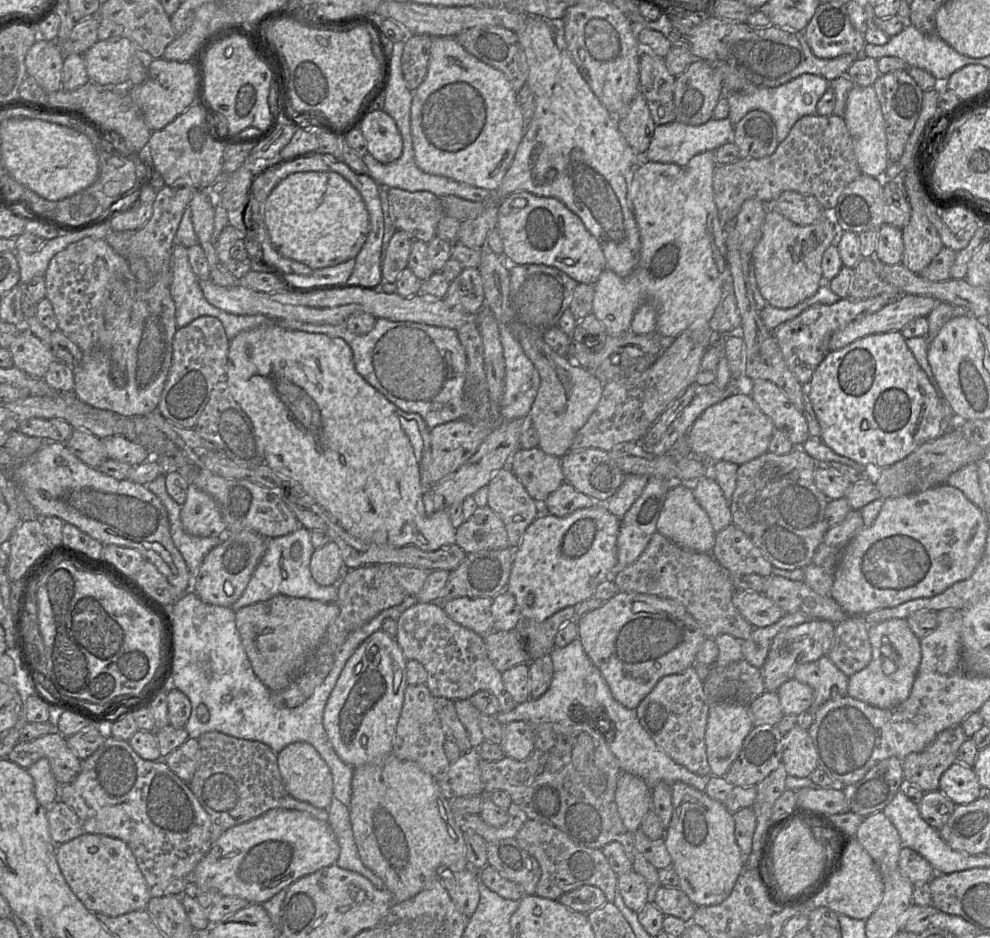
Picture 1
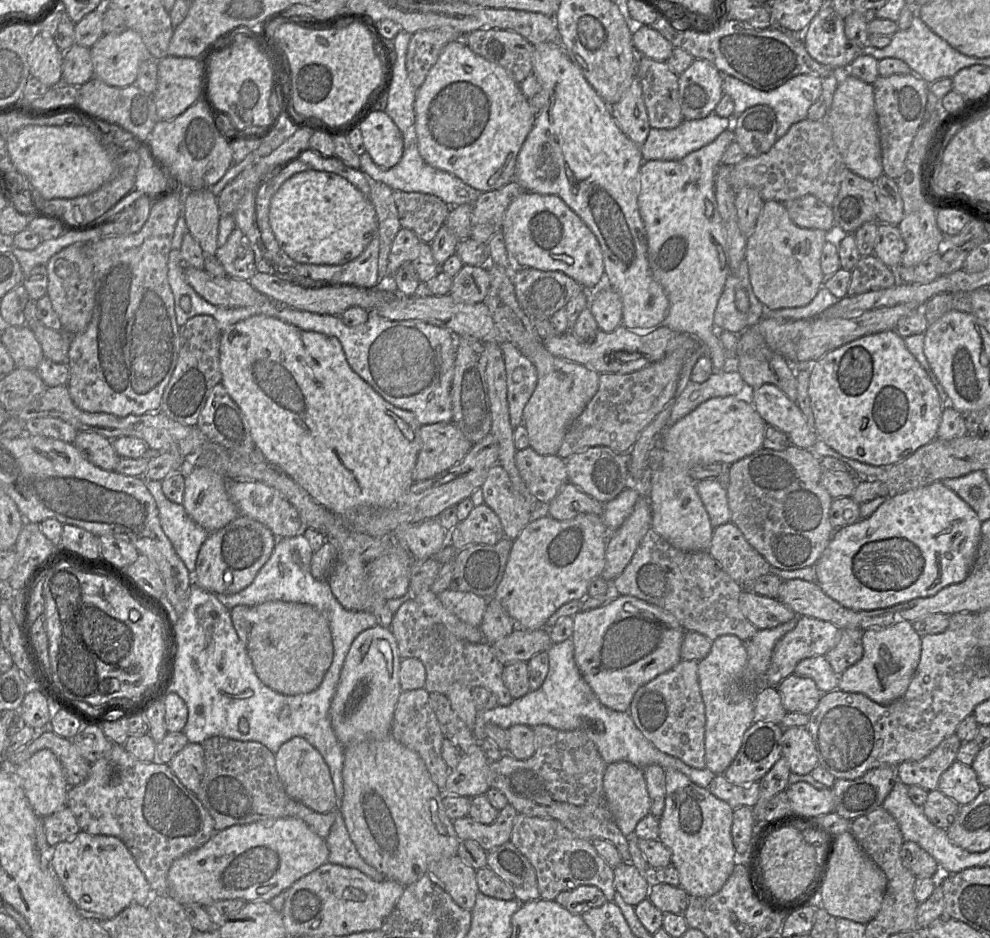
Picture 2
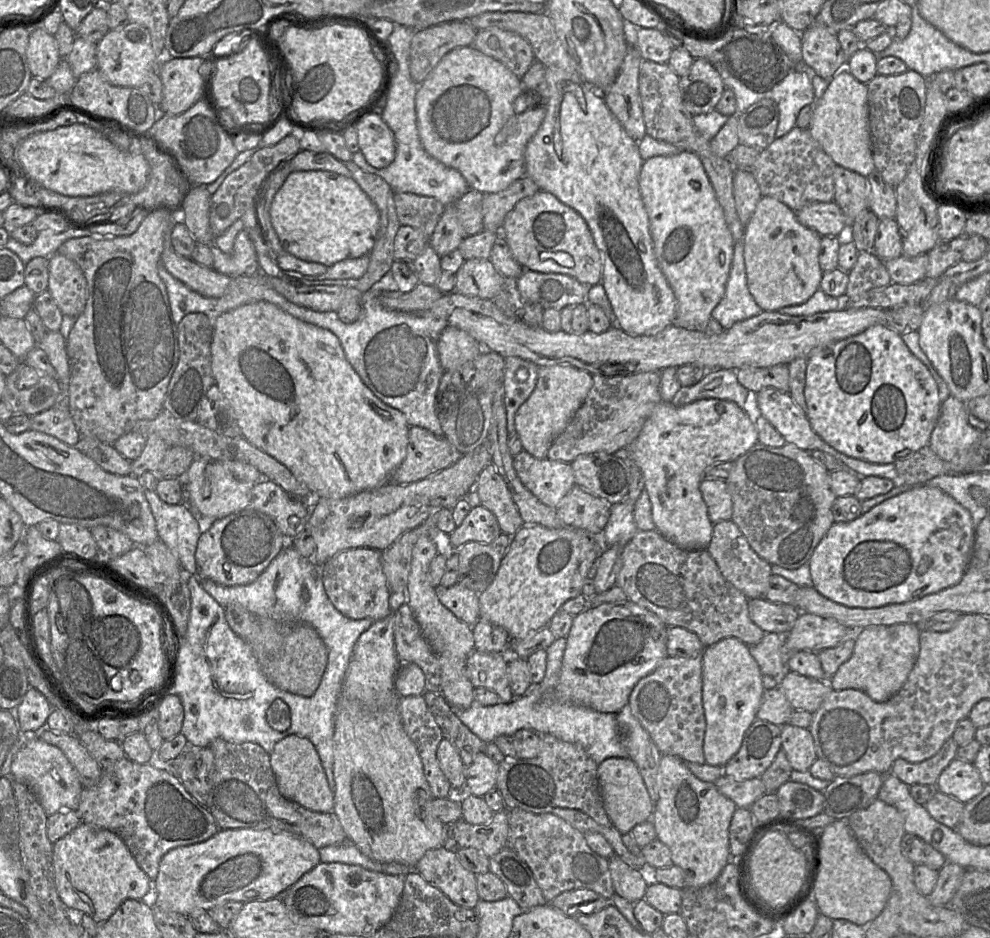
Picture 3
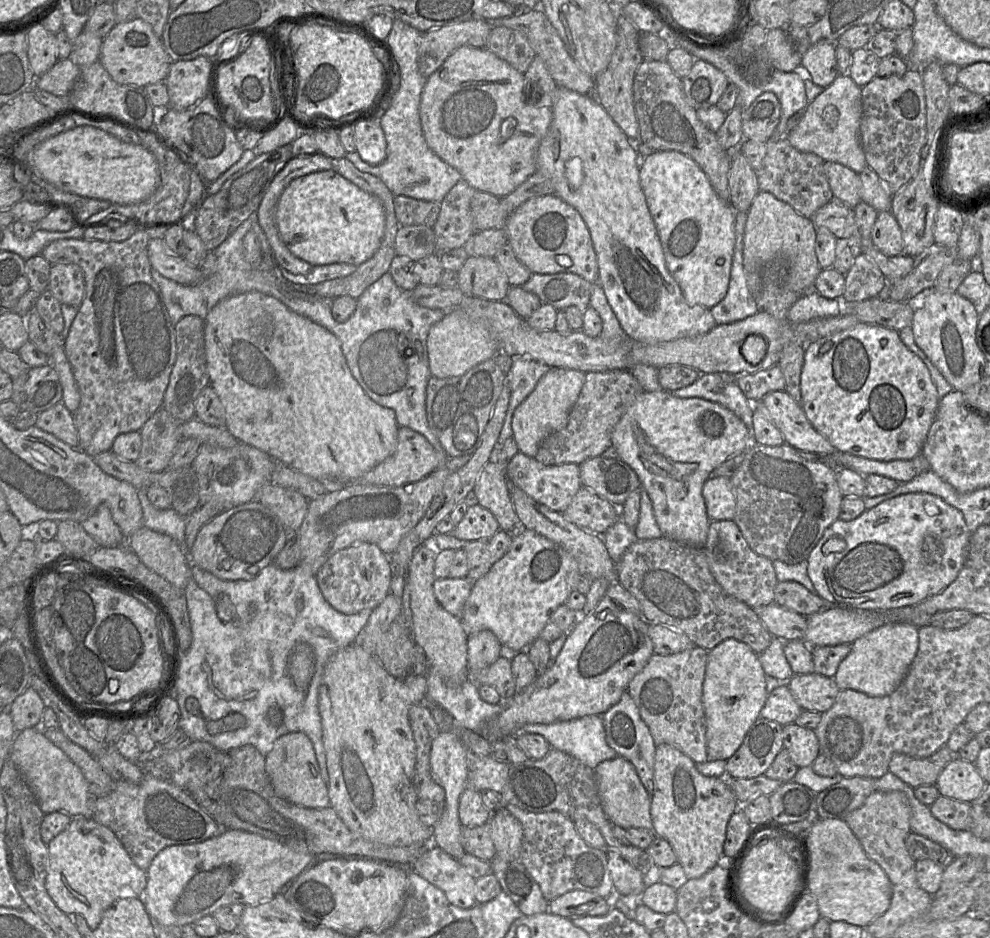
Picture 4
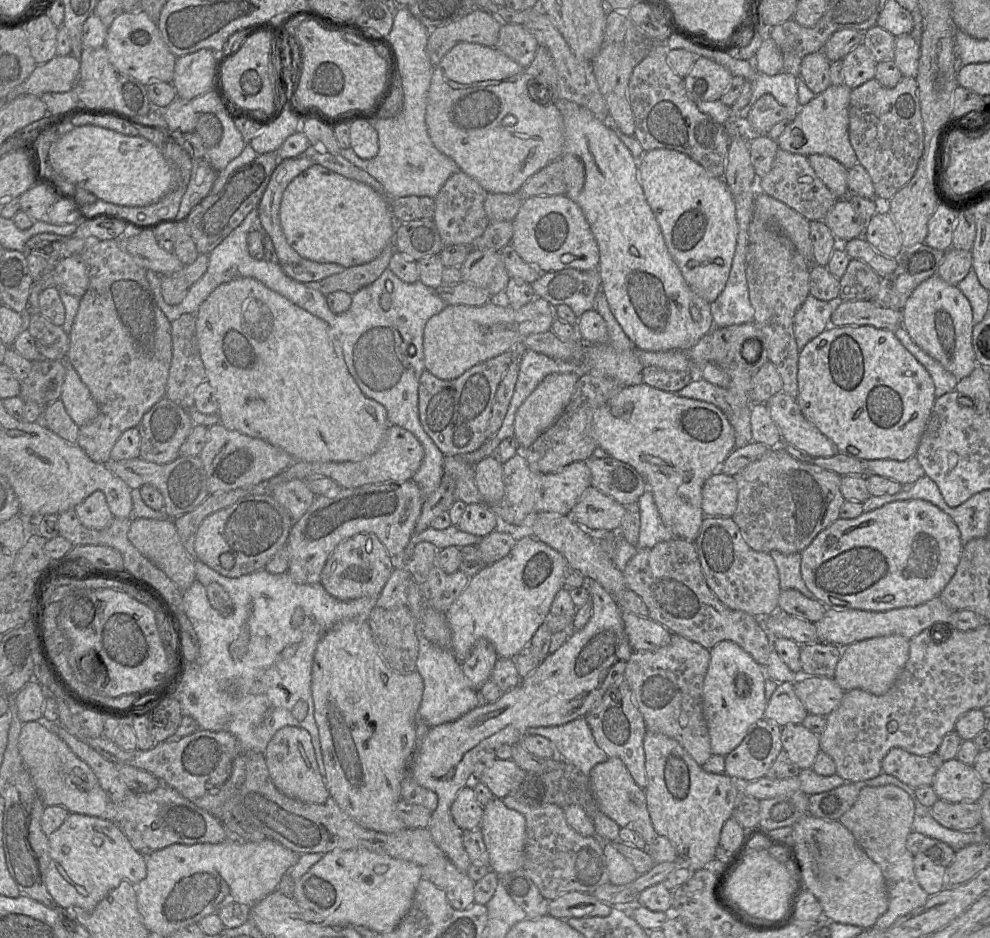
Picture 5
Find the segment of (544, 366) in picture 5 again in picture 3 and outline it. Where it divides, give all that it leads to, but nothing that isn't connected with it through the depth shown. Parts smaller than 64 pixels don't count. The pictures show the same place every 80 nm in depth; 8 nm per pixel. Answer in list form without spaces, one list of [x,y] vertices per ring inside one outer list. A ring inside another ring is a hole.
[[[516,356],[505,358],[504,404],[509,435],[516,432],[515,414],[533,393],[538,380],[538,370],[539,367],[532,361]]]

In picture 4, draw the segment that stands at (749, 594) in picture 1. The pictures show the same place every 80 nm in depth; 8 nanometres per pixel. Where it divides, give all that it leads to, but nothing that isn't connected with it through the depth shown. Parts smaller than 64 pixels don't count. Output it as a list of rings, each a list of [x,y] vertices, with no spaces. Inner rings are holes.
[[[776,603],[756,610],[772,637],[779,638],[784,642],[803,640],[807,629],[807,617]]]

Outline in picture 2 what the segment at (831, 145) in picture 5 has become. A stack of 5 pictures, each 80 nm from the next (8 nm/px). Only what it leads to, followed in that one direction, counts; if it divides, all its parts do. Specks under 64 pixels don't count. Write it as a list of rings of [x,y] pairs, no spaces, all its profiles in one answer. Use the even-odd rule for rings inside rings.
[[[846,71],[839,73],[839,83],[825,120],[832,130],[833,141],[851,172],[873,182],[884,174],[872,84],[865,83]]]

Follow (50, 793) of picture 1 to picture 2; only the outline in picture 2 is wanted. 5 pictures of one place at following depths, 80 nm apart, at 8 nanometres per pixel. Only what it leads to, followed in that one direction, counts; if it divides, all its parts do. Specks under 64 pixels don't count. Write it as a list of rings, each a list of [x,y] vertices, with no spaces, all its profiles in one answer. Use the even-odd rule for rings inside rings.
[[[41,749],[13,766],[33,810],[43,818],[67,806],[68,785],[62,765],[49,749]]]

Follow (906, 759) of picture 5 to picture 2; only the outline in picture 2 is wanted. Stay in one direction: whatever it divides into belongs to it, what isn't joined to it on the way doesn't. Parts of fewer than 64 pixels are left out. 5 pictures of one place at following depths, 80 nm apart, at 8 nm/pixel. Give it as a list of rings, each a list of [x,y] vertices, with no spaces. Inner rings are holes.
[[[954,733],[922,760],[898,764],[895,767],[898,781],[906,786],[917,785],[928,792],[937,789],[940,776],[956,761],[961,743]]]

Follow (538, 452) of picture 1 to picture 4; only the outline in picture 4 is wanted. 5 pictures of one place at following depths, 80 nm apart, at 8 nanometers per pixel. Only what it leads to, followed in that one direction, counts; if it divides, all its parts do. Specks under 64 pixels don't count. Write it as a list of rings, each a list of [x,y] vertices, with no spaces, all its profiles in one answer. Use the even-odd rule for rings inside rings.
[[[520,451],[510,460],[506,461],[505,474],[510,482],[537,503],[561,514],[568,508],[574,496],[582,488],[578,464],[570,463],[546,466]]]

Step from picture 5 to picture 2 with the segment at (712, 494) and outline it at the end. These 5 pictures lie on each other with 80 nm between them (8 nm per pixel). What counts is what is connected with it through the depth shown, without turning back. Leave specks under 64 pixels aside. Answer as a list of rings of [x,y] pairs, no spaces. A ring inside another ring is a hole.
[[[718,478],[697,481],[696,488],[714,529],[731,520],[727,488]]]

